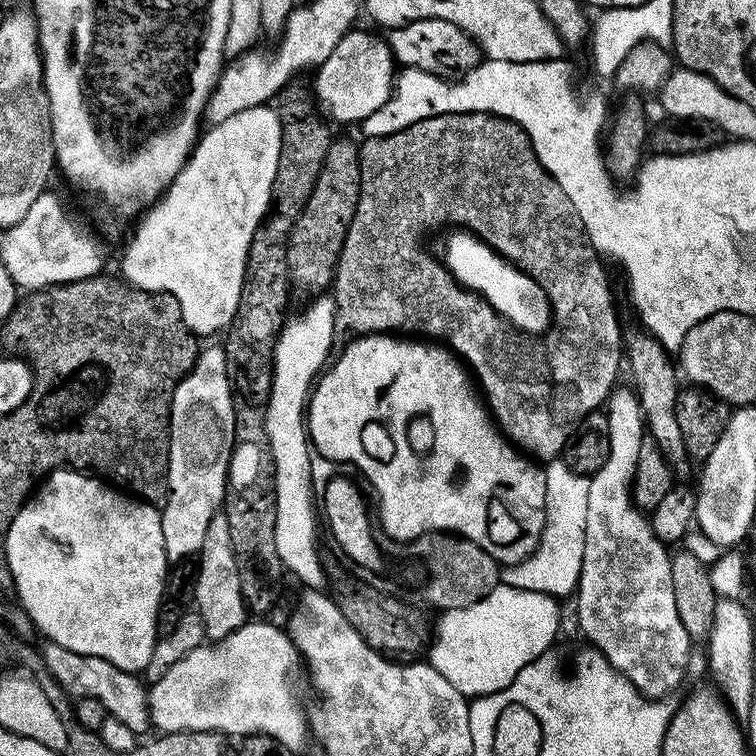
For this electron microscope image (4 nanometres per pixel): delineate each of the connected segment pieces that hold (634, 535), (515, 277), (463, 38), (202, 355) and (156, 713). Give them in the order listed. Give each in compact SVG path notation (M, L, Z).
M613 391L606 401L606 415L610 422L610 458L606 466L590 477L590 499L586 501L586 550L582 554L580 582L576 585L576 616L589 645L607 658L649 698L664 698L684 680L688 655L694 642L686 634L686 626L678 618L674 607L674 586L670 582L672 557L663 540L659 540L649 517L632 501L634 466L638 466L638 446L646 438L646 425L640 414L640 402L635 391Z
M456 230L444 244L442 263L452 274L457 285L463 286L478 296L483 296L486 303L499 316L503 316L512 327L520 332L543 334L553 323L552 306L548 295L525 272L499 256L484 240L479 240L467 230Z
M440 20L410 22L401 28L393 28L386 36L395 63L404 68L417 68L441 80L455 81L467 75L482 61L482 48L473 37L457 24Z
M208 348L199 353L195 368L187 371L178 381L172 396L168 443L168 498L163 505L160 521L162 538L169 561L183 556L195 557L206 538L206 526L221 511L224 488L228 485L228 463L236 444L236 402L232 380L228 377L228 360L220 348Z
M252 618L244 623L238 630L234 630L234 634L230 634L225 640L217 642L205 642L199 648L190 650L190 654L186 654L186 658L182 658L182 662L174 662L174 666L170 666L170 670L166 670L166 674L162 678L158 678L147 689L148 693L148 715L151 723L160 727L161 733L165 732L219 732L225 737L237 736L243 738L253 734L261 736L272 736L278 742L282 742L282 746L289 748L293 754L300 754L300 751L308 744L310 739L310 720L304 716L304 708L300 705L300 700L296 697L296 675L302 672L302 657L300 652L294 646L294 642L289 638L287 631L283 627L280 628L276 624L267 624L267 619Z

